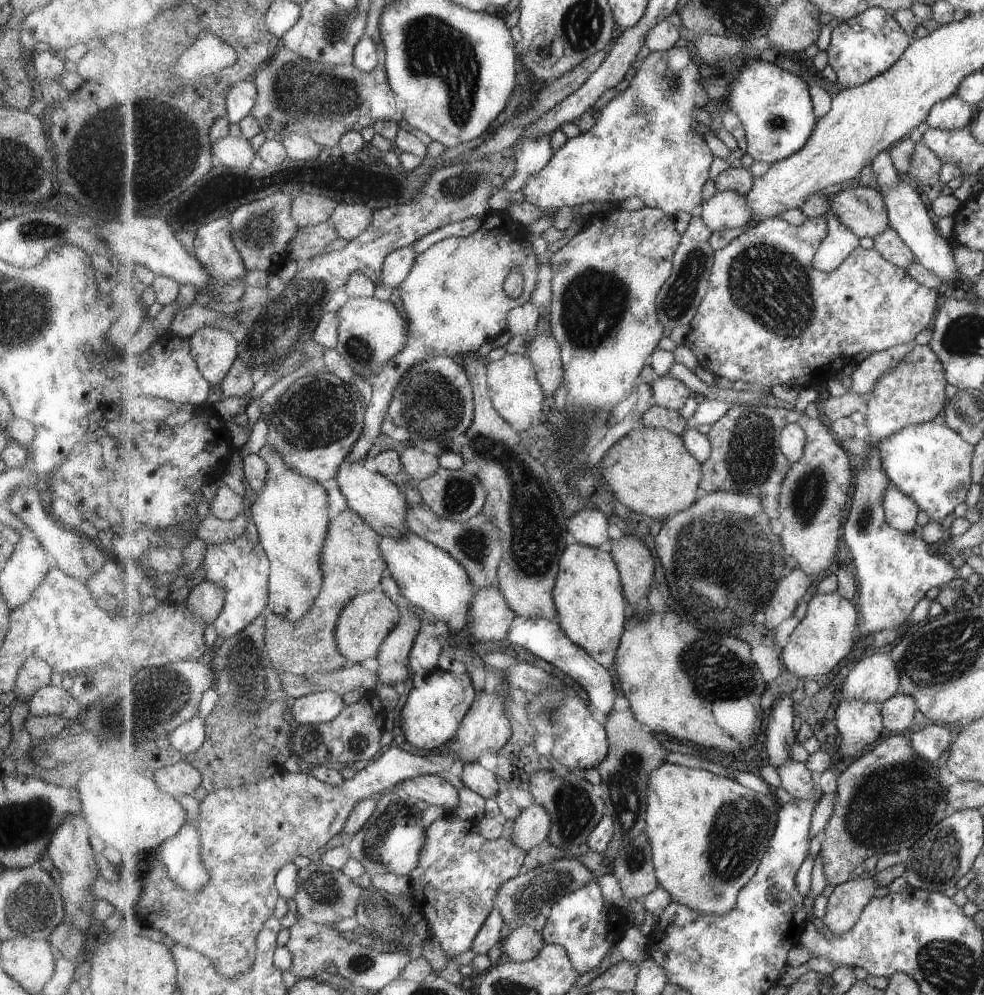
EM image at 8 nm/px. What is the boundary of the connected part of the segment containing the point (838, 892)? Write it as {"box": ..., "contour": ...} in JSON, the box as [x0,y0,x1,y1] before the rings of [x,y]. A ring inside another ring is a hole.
{"box":[823,876,879,930],"contour":[[[866,876],[861,880],[850,880],[845,884],[836,886],[829,896],[826,912],[823,916],[825,926],[833,930],[852,928],[856,922],[859,922],[864,908],[873,900],[877,887],[879,886],[875,880]]]}

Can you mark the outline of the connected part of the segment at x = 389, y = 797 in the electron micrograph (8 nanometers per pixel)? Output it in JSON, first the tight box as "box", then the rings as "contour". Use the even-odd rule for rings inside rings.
{"box":[347,790,426,878],"contour":[[[393,790],[384,792],[377,800],[377,810],[367,824],[347,842],[351,855],[365,868],[370,878],[386,872],[410,875],[420,863],[420,852],[424,849],[426,827],[423,812],[409,804]]]}

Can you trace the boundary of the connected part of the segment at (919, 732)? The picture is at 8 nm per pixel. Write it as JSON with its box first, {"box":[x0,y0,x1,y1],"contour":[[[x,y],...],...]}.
{"box":[909,723,953,761],"contour":[[[925,723],[909,731],[914,749],[927,761],[937,761],[939,756],[949,748],[953,734],[948,725]]]}

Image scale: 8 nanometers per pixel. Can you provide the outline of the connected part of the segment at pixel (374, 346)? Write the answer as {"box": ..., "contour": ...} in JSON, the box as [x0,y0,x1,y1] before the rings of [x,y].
{"box":[336,297,410,384],"contour":[[[361,297],[348,301],[339,310],[340,342],[336,349],[344,356],[355,374],[371,384],[369,379],[379,374],[393,357],[408,345],[410,324],[389,301],[381,301],[374,297]]]}

